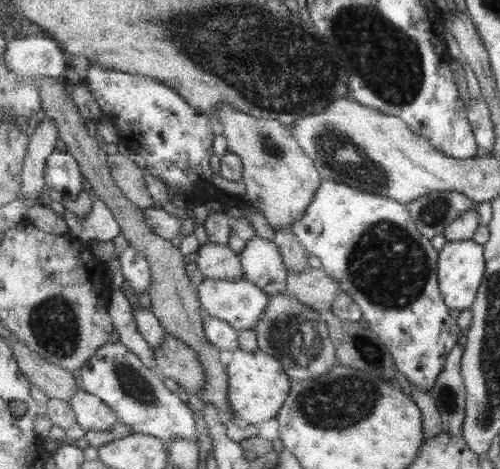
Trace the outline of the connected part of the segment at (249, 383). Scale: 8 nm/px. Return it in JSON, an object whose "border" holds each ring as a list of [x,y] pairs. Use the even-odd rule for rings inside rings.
{"border":[[[259,348],[254,352],[238,349],[233,352],[227,371],[231,383],[228,397],[231,408],[236,410],[236,417],[246,420],[248,424],[258,424],[280,415],[280,409],[291,391],[291,377],[284,370],[282,360]]]}

